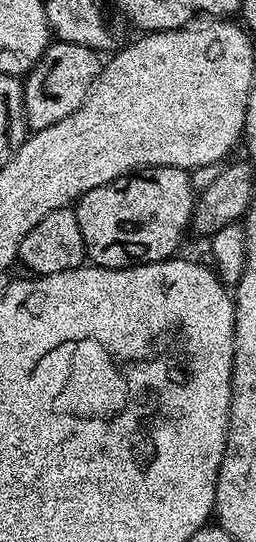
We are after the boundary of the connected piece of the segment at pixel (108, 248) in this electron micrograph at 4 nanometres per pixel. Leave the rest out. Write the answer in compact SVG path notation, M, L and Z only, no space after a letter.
M153 165L114 179L102 187L94 187L94 191L86 191L75 202L74 212L82 231L87 260L101 269L129 269L131 265L169 260L179 250L176 248L184 232L189 232L193 208L194 186L189 170Z

